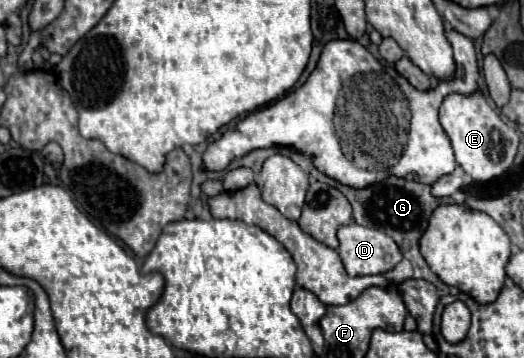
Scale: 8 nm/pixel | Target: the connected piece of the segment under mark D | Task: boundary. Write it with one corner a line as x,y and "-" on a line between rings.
356,223
340,227
338,241
338,255
346,273
352,277
386,273
402,259
396,243
388,235

